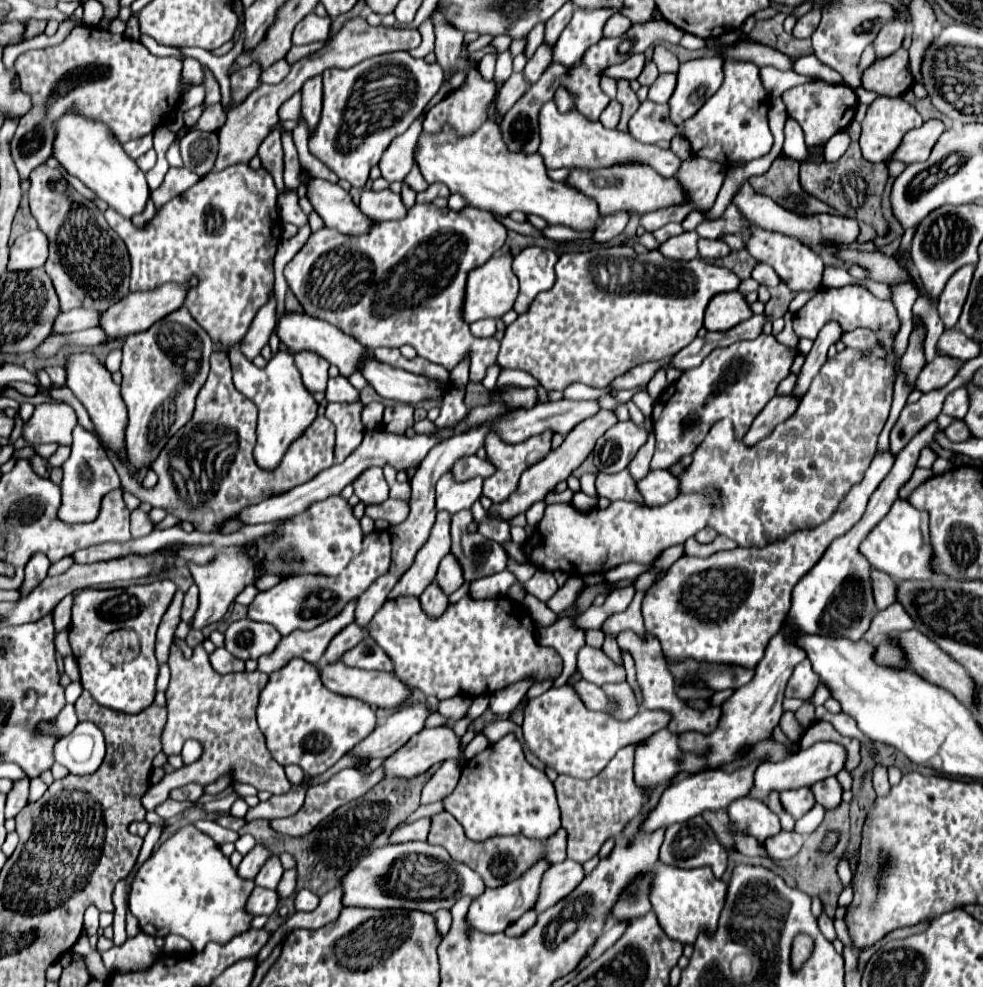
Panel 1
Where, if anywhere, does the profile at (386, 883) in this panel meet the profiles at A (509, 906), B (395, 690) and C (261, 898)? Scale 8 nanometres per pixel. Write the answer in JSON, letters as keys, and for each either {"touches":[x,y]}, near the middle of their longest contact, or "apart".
{"A":{"touches":[479,894]},"B":"apart","C":"apart"}

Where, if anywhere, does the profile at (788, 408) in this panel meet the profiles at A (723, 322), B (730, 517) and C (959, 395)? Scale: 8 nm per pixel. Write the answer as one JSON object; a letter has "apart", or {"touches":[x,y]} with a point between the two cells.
{"A":"apart","B":{"touches":[774,427]},"C":"apart"}

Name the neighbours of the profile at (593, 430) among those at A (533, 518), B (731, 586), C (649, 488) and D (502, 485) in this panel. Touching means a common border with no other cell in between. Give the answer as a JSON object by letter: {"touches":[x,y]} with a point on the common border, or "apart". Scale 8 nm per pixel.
{"A":{"touches":[532,504]},"B":"apart","C":"apart","D":{"touches":[520,477]}}

